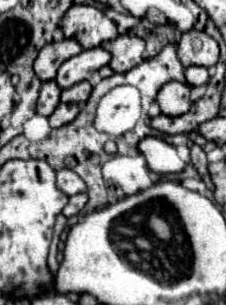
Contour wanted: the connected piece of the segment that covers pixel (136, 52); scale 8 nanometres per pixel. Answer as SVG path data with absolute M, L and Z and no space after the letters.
M125 34L125 36L117 36L115 40L107 40L101 44L101 48L113 54L109 66L115 72L129 72L131 68L141 64L145 58L145 40L133 34Z

